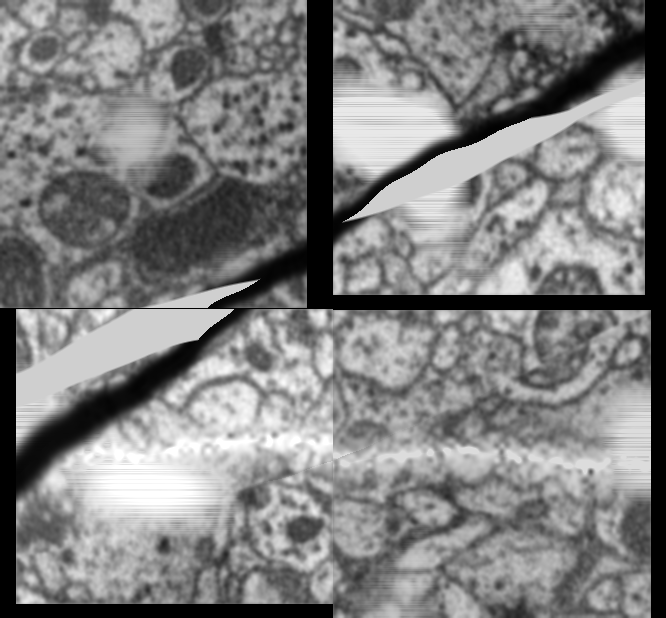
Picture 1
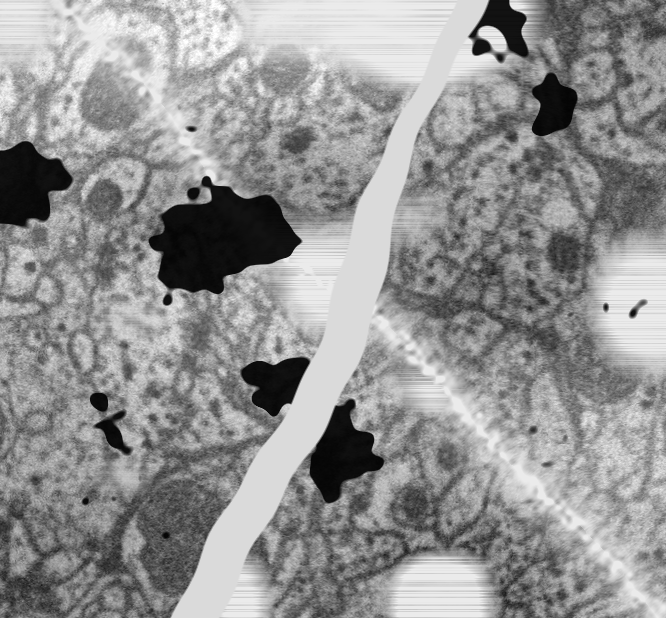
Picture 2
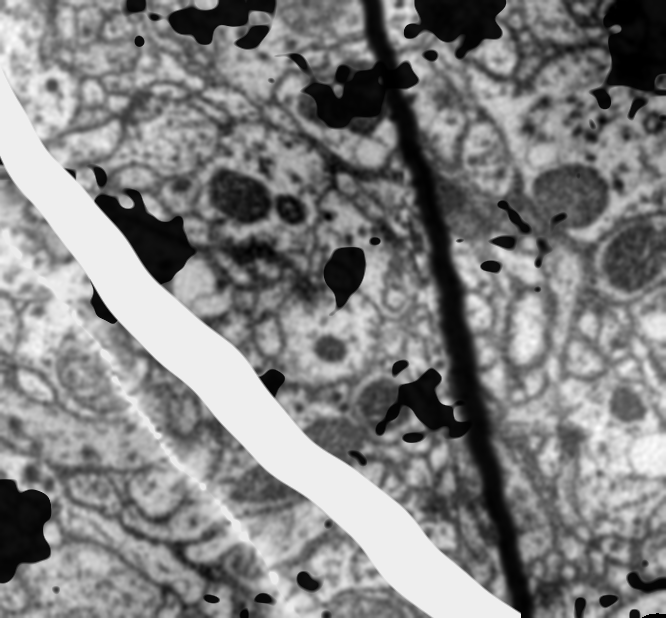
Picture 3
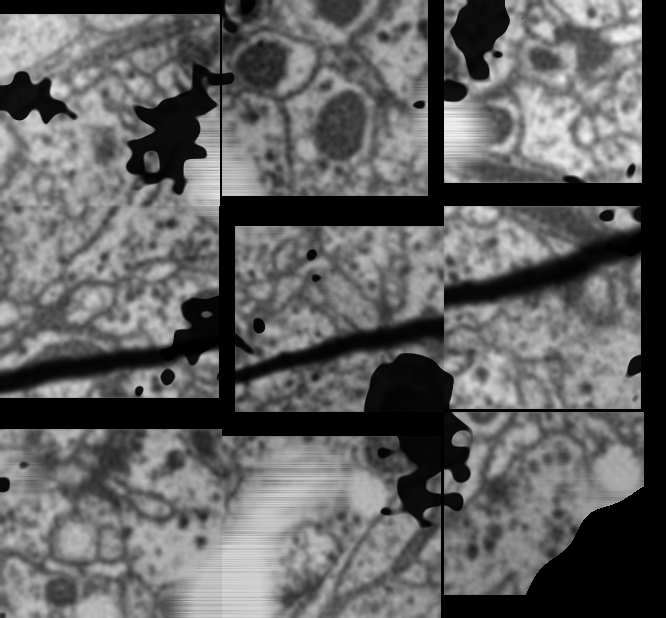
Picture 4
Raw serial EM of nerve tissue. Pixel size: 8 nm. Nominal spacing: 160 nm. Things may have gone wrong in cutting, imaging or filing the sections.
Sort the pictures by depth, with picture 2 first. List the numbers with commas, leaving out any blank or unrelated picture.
2, 4, 1, 3

